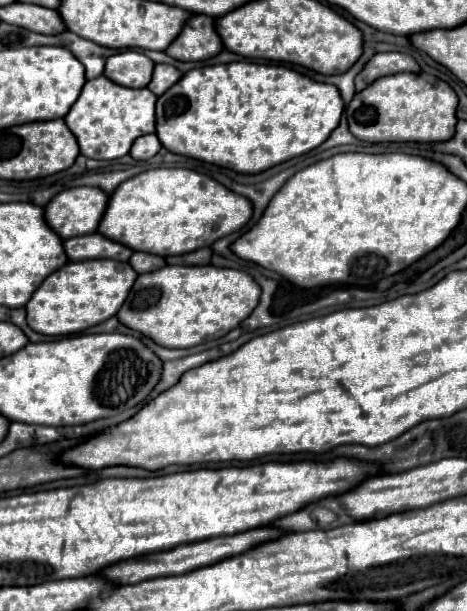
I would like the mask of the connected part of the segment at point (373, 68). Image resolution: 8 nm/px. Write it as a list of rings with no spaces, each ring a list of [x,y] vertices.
[[[377,53],[373,55],[373,59],[365,65],[365,69],[357,75],[355,83],[357,83],[357,91],[365,89],[367,85],[371,85],[373,81],[377,81],[379,77],[385,75],[395,75],[401,71],[409,71],[409,73],[419,73],[419,65],[411,55],[405,53]]]

